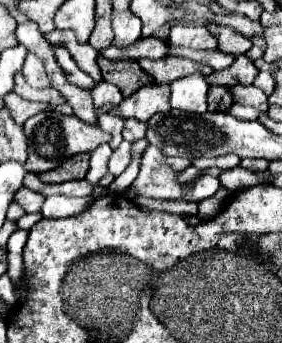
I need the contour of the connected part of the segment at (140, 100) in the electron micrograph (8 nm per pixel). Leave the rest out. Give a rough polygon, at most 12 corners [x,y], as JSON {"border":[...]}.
{"border":[[153,83],[109,113],[149,121],[169,111],[169,85]]}

